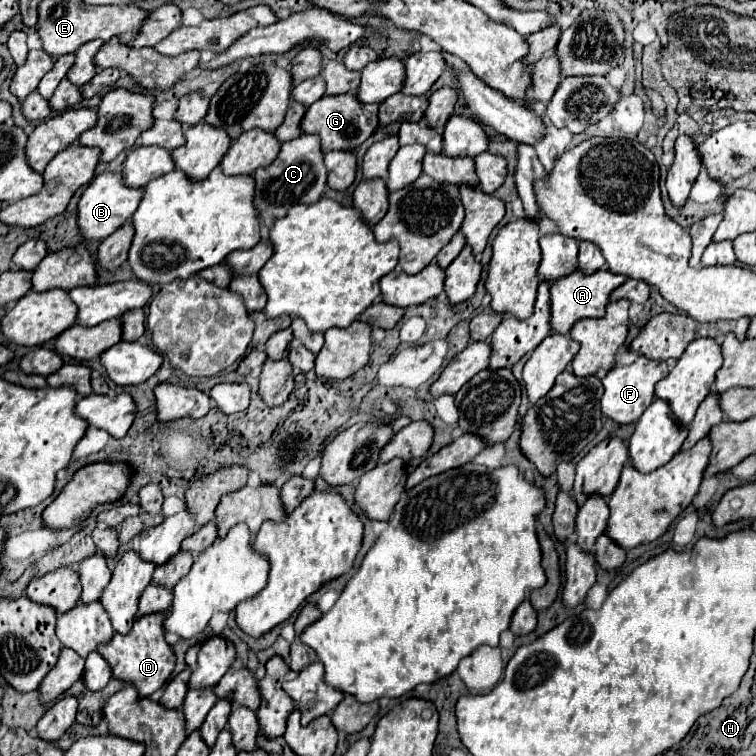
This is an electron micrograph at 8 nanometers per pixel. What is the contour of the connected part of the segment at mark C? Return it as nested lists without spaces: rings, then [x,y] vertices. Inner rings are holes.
[[[302,133],[300,137],[282,143],[278,157],[268,167],[260,167],[254,173],[254,181],[256,181],[254,207],[258,213],[284,217],[290,205],[316,203],[326,187],[326,167],[324,167],[324,155],[320,149],[320,139],[316,135]]]

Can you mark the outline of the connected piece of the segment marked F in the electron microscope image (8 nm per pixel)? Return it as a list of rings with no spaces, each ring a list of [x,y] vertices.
[[[638,357],[628,367],[614,367],[602,379],[604,395],[602,395],[602,413],[618,423],[634,423],[654,401],[654,385],[670,373],[666,361],[654,361],[648,357]]]

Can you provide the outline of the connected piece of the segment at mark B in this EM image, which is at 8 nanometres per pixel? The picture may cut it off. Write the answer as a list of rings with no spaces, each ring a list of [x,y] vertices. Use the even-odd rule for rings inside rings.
[[[102,173],[92,179],[92,183],[84,189],[80,201],[78,201],[78,231],[84,241],[104,241],[108,235],[112,235],[118,227],[122,227],[136,211],[140,203],[142,191],[130,189],[122,183],[120,173]]]

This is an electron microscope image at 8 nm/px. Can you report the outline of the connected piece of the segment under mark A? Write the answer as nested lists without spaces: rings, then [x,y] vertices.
[[[576,269],[570,273],[570,277],[562,277],[562,281],[554,281],[550,289],[550,323],[552,331],[556,333],[568,333],[572,325],[582,317],[602,317],[604,309],[608,305],[610,293],[620,287],[628,277],[608,273],[604,269],[598,269],[596,273],[582,273],[582,269]]]

